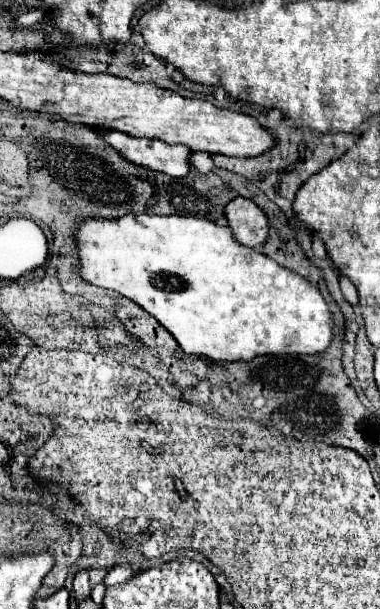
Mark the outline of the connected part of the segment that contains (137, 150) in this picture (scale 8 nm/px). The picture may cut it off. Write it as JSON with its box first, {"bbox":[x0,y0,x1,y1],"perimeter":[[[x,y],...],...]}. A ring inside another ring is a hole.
{"bbox":[105,131,191,177],"perimeter":[[[107,131],[105,141],[115,147],[127,161],[171,177],[185,177],[191,169],[191,149],[179,143],[169,145],[161,139],[131,137],[121,131]]]}

